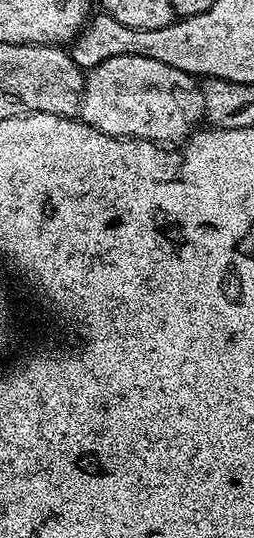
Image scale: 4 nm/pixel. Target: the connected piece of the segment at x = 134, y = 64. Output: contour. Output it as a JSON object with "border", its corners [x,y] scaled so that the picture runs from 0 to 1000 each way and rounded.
{"border":[[[524,102],[445,104],[339,132],[307,214],[335,230],[429,253],[591,260],[630,268],[705,268],[772,243],[776,227],[787,216],[795,221],[807,204],[803,184],[787,180],[783,167],[776,171],[768,154],[772,147],[728,132],[594,108]]]}

